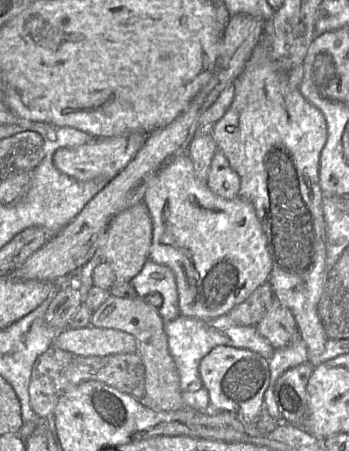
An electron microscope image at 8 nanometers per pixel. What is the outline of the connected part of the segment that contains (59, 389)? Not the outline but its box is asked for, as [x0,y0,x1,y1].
[30,345,145,419]

